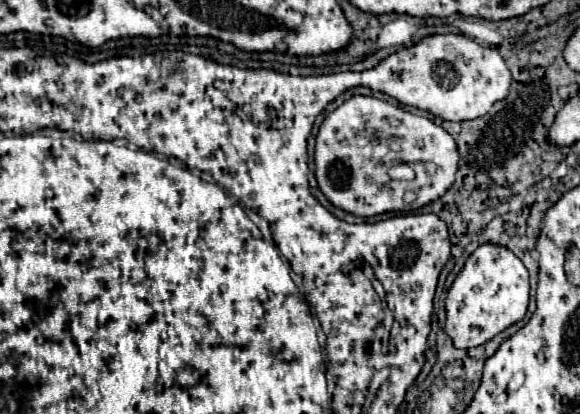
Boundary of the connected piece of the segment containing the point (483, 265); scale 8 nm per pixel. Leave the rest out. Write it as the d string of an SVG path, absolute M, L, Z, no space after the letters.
M483 243L465 261L445 299L445 333L457 349L483 345L525 317L529 303L529 273L523 261L503 245Z

